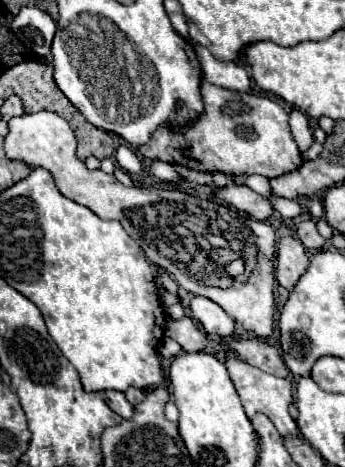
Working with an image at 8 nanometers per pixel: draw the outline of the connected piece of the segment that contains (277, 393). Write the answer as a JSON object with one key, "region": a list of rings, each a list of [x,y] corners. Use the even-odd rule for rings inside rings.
{"region":[[[227,350],[227,370],[231,374],[231,380],[235,384],[235,390],[237,390],[239,398],[241,398],[241,402],[245,404],[245,412],[247,412],[249,420],[253,420],[255,412],[259,410],[259,412],[263,412],[275,424],[277,432],[283,438],[285,436],[301,436],[299,428],[295,426],[295,420],[291,418],[291,414],[287,410],[289,404],[291,404],[291,400],[293,400],[293,385],[289,379],[271,376],[271,374],[267,374],[267,372],[255,368],[255,366],[249,366],[249,364],[241,362],[237,356],[233,356],[231,350]]]}

